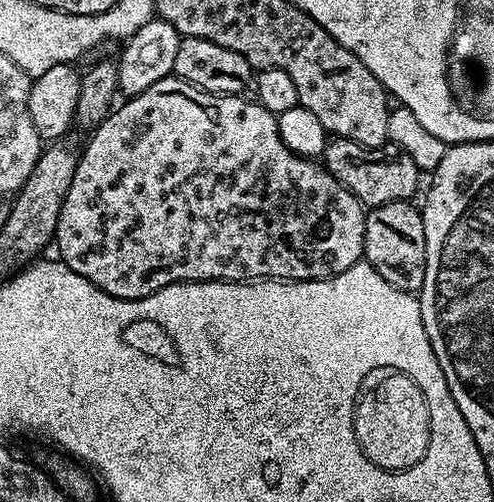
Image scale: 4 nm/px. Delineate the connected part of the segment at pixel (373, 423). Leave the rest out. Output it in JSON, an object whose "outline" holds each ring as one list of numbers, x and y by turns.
{"outline":[[388,366,371,370,362,381,362,387,358,389,358,400,354,403,354,434,362,446,362,455,381,470,407,470,408,467,416,465,424,452,428,452,430,439,430,417,424,392,420,392,414,380,404,372,392,370]]}

